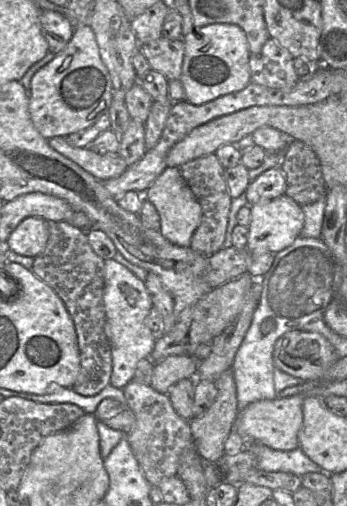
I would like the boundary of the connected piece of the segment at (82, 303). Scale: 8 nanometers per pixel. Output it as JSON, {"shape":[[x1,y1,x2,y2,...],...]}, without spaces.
{"shape":[[48,221,49,238,42,253,34,257,31,270,62,299,77,334,80,370,72,389,83,396,94,396,110,384,112,353,105,334,104,259,92,249,87,232,67,221]]}

